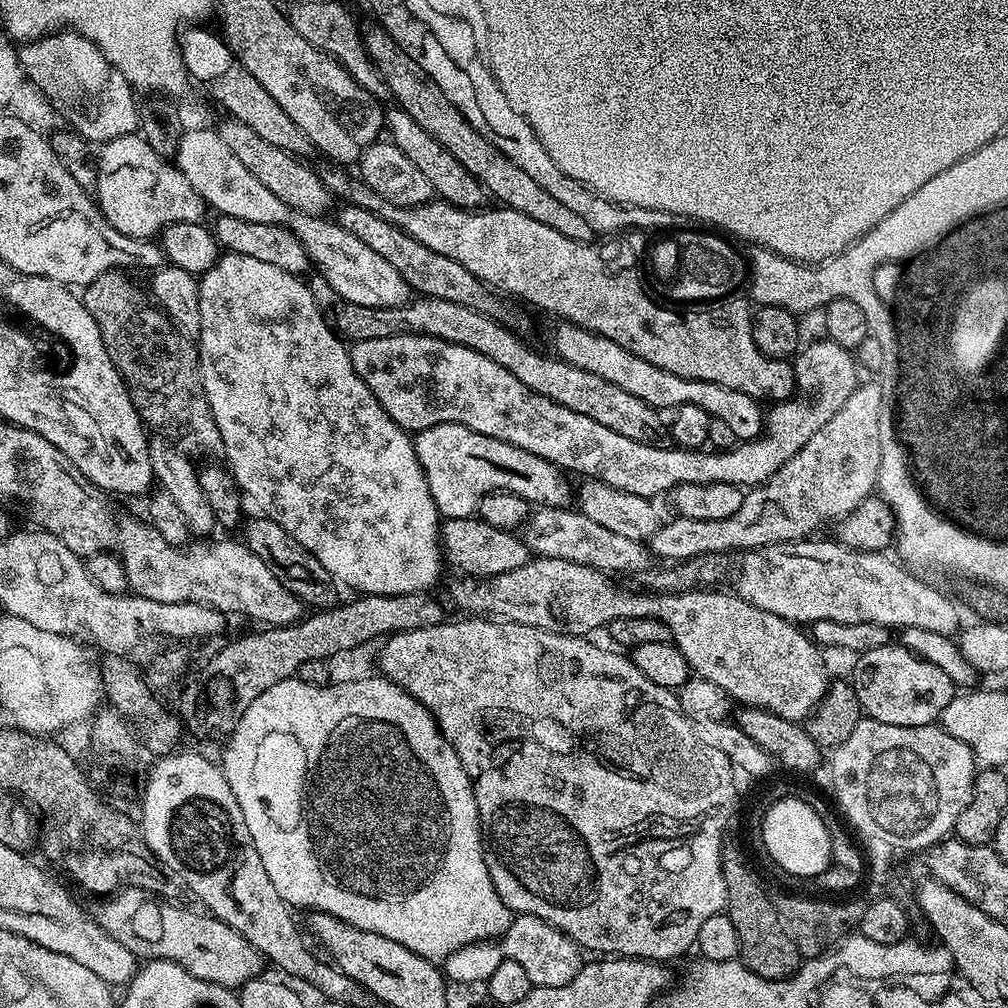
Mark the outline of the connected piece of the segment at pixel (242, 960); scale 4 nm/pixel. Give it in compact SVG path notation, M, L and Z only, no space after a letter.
M123 888L101 899L94 909L94 917L114 942L122 942L136 957L145 961L169 960L194 974L194 978L233 990L257 979L266 968L266 961L257 948L217 916L191 912L180 904L159 900L144 888Z

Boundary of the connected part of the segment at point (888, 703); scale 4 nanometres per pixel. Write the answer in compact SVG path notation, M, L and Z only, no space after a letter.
M889 642L886 646L874 646L874 650L866 650L855 657L856 669L850 675L850 683L856 692L863 715L869 720L886 722L890 726L926 726L939 721L942 710L957 695L957 685L934 662L926 662L921 656L916 656L906 650L899 642Z

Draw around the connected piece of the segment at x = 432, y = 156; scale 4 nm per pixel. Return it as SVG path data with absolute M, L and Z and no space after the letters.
M395 106L389 107L386 112L386 132L398 150L402 150L402 154L406 154L406 158L418 166L418 171L429 180L433 193L439 199L459 208L473 210L483 209L489 203L488 191L480 185L478 178L470 174L470 170L466 170L466 166L462 166L462 162L458 162L458 158L454 158L454 154L450 154L442 142L438 142L438 138L430 138L430 134L426 134L426 130L422 130L422 126L410 118L410 114Z

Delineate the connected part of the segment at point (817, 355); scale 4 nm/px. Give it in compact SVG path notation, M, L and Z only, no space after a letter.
M406 334L405 336L395 336L394 338L366 338L365 340L357 340L351 345L352 361L354 362L354 370L358 374L358 378L362 378L362 382L366 382L366 386L370 386L370 390L374 394L374 398L378 398L378 402L386 410L386 414L390 414L390 418L399 428L404 429L409 434L415 434L426 430L430 426L438 426L439 424L461 424L470 430L478 430L479 432L487 432L489 434L503 433L503 428L508 427L506 439L514 446L518 446L522 450L530 450L530 454L538 454L542 458L546 458L551 464L558 465L565 473L573 474L577 472L580 478L589 480L601 480L606 482L606 486L614 486L614 490L622 490L626 494L638 494L649 498L657 498L663 494L671 493L674 486L679 484L735 484L737 486L755 486L764 484L777 472L786 462L790 462L790 458L794 458L794 454L798 454L798 450L802 450L802 446L806 446L806 442L810 442L810 438L814 438L814 434L818 434L818 430L822 430L822 426L826 426L826 422L830 422L830 418L834 418L834 414L838 414L838 410L842 406L842 402L846 402L846 398L850 398L850 394L858 386L856 380L856 360L849 349L838 346L833 340L821 338L813 344L806 343L796 352L794 356L794 367L796 369L796 391L789 400L781 400L773 403L767 409L766 419L764 421L764 431L756 440L745 440L737 443L737 448L732 448L729 452L708 452L709 450L693 450L691 448L677 448L675 446L667 446L668 448L660 448L659 443L643 444L642 442L634 442L634 438L626 438L616 431L610 430L610 426L602 426L602 422L594 422L594 418L590 418L586 414L574 414L574 410L566 410L566 406L558 406L558 402L550 402L550 398L542 398L542 394L534 394L534 390L530 390L530 386L525 386L523 382L518 382L518 378L514 378L514 374L510 374L510 370L506 370L506 366L498 366L498 362L494 362L494 358L486 358L486 354L478 354L478 350L470 350L470 346L462 346L454 342L446 342L442 338L434 338L433 336L419 336L418 334Z

